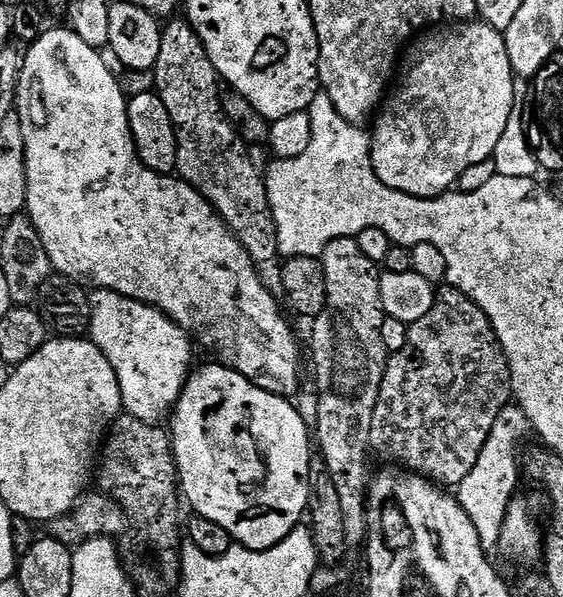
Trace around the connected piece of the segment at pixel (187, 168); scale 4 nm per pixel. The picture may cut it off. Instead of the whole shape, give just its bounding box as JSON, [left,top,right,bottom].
[152,18,286,298]

